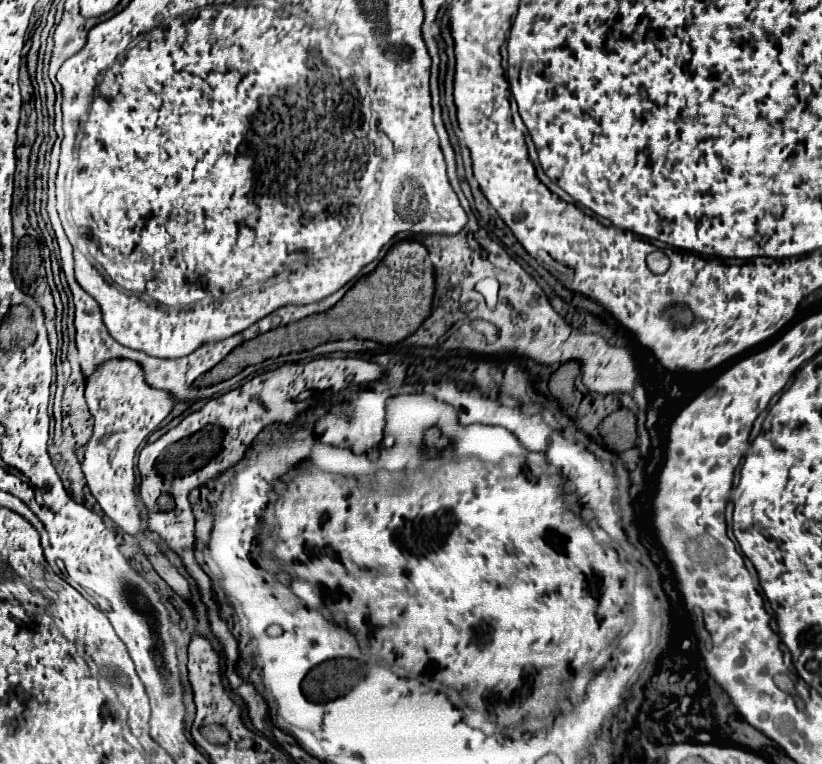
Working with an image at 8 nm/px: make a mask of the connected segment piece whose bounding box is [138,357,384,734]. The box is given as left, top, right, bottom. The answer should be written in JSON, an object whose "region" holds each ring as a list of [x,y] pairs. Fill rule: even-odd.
{"region":[[[358,357],[319,358],[304,364],[286,364],[278,370],[252,378],[238,390],[230,390],[228,394],[212,398],[202,406],[200,412],[186,416],[176,428],[168,430],[156,442],[146,444],[140,450],[138,470],[140,470],[142,482],[138,492],[144,506],[148,508],[148,526],[150,530],[158,532],[170,544],[170,548],[184,560],[188,574],[196,581],[201,601],[208,609],[207,616],[211,632],[223,646],[221,652],[225,661],[223,676],[230,691],[233,691],[234,695],[242,696],[244,703],[248,704],[249,717],[257,731],[267,734],[264,715],[268,714],[268,706],[264,698],[258,694],[258,690],[250,682],[244,682],[236,672],[235,666],[239,660],[238,643],[219,615],[219,606],[213,599],[210,578],[194,558],[194,526],[192,526],[188,494],[196,486],[200,488],[200,484],[206,484],[206,480],[214,480],[220,474],[224,474],[228,468],[238,464],[244,458],[246,450],[256,440],[256,436],[268,424],[274,424],[274,422],[288,424],[288,404],[292,404],[304,390],[340,392],[352,386],[352,382],[356,386],[367,385],[380,380],[383,375],[384,370],[376,363]],[[232,680],[238,682],[234,684],[234,688],[230,688]]]}

